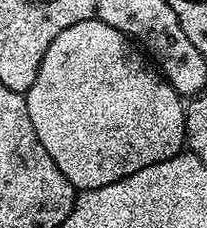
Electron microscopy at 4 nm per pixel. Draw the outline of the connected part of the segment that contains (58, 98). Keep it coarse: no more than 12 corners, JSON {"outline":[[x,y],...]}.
{"outline":[[97,18],[26,95],[77,192],[181,153],[182,95]]}

